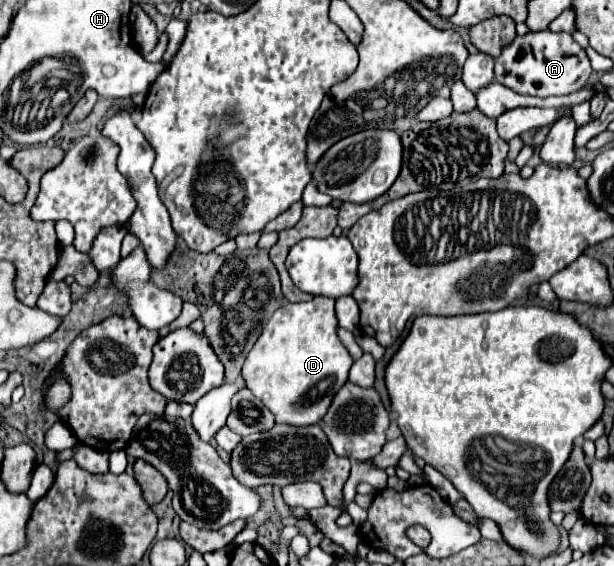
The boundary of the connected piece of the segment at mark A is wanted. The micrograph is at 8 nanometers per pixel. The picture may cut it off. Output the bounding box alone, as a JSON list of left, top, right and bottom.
[494,30,592,98]

